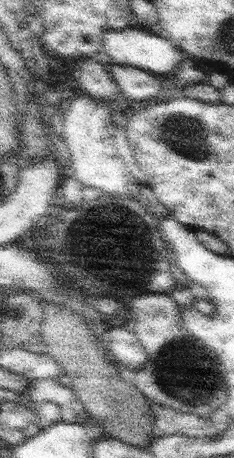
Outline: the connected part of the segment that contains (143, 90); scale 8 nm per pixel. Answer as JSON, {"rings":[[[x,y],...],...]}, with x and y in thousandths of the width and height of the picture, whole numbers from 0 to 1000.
{"rings":[[[474,135],[462,148],[517,197],[521,212],[534,212],[547,223],[573,218],[598,231],[675,214],[692,197],[684,164],[564,142],[509,142],[487,135]]]}

